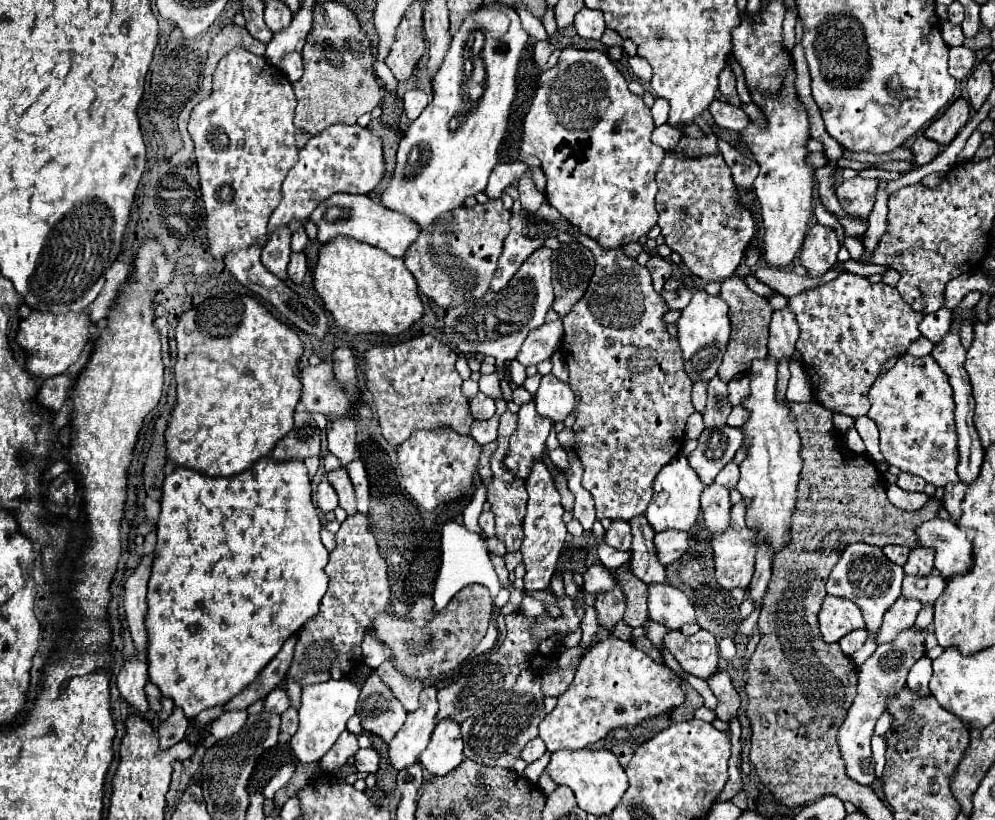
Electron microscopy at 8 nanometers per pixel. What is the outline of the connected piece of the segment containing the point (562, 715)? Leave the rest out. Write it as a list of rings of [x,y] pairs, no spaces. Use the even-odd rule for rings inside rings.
[[[609,636],[607,640],[599,642],[591,654],[587,654],[575,672],[575,680],[559,696],[559,702],[551,714],[545,716],[545,720],[539,724],[539,738],[545,742],[549,752],[557,750],[579,750],[585,748],[601,738],[607,736],[609,730],[619,728],[619,726],[635,726],[641,720],[649,716],[663,714],[667,710],[673,710],[685,702],[685,692],[679,688],[679,676],[669,670],[665,664],[659,664],[651,660],[647,654],[637,650],[631,642],[619,640],[615,636]]]

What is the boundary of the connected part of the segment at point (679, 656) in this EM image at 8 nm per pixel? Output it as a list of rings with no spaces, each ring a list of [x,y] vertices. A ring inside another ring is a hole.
[[[669,630],[663,642],[685,672],[697,678],[709,678],[717,672],[719,648],[715,646],[715,636],[711,632],[699,630],[693,636],[685,636],[681,630]]]

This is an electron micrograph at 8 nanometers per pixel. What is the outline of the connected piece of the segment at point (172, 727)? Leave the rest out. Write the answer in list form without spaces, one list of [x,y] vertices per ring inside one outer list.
[[[175,708],[173,714],[159,726],[159,746],[161,748],[171,748],[175,746],[179,740],[185,738],[185,732],[189,728],[189,720],[183,714],[183,710]]]

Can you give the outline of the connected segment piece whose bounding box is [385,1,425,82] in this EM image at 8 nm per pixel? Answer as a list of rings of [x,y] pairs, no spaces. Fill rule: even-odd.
[[[414,1],[397,28],[397,38],[385,62],[391,68],[393,76],[399,82],[403,82],[413,76],[413,68],[423,54],[425,54],[423,8],[419,2]]]

